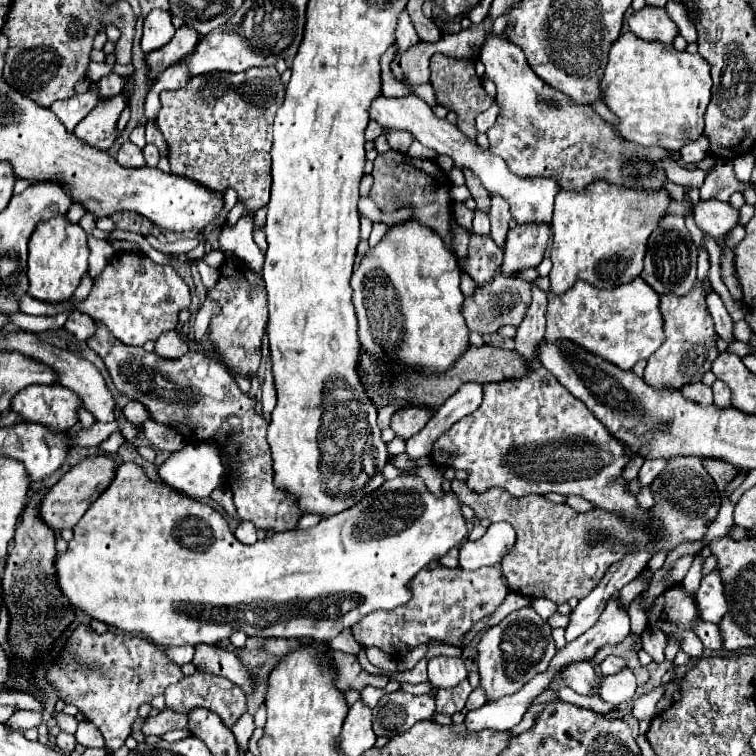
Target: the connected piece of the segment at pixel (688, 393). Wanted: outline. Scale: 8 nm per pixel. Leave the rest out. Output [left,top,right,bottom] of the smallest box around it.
[681,383,713,405]

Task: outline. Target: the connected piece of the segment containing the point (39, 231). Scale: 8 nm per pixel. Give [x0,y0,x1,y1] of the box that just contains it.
[27,215,89,303]

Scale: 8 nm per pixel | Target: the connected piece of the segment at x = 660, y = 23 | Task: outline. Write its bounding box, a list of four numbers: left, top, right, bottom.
[627,7,679,43]

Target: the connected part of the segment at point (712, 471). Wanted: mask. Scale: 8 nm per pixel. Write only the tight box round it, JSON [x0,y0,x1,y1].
[703,459,737,491]

